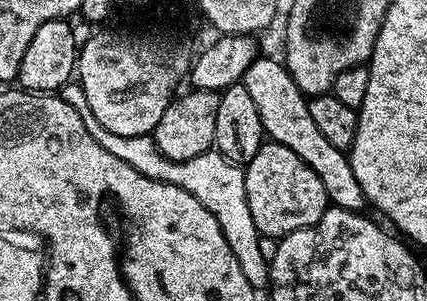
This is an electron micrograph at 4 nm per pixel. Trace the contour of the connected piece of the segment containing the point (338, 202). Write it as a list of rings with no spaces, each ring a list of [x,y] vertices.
[[[261,55],[246,69],[242,83],[250,93],[254,106],[258,106],[258,118],[262,118],[265,137],[273,144],[294,150],[294,154],[298,154],[298,158],[302,158],[302,162],[306,162],[306,166],[310,166],[310,170],[322,178],[322,186],[335,207],[363,209],[366,201],[346,153],[338,150],[338,146],[326,142],[326,137],[318,131],[314,118],[310,118],[309,97],[297,86],[283,63],[279,59],[271,60]]]

